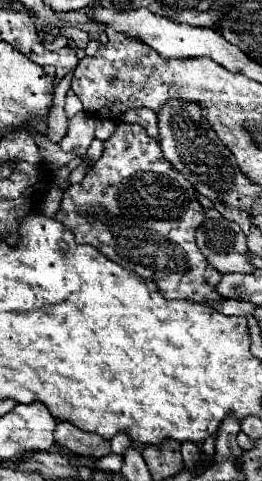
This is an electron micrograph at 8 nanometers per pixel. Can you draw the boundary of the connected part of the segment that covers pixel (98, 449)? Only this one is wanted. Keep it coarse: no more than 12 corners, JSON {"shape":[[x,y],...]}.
{"shape":[[68,421],[56,425],[56,445],[76,455],[110,455],[110,441]]}

